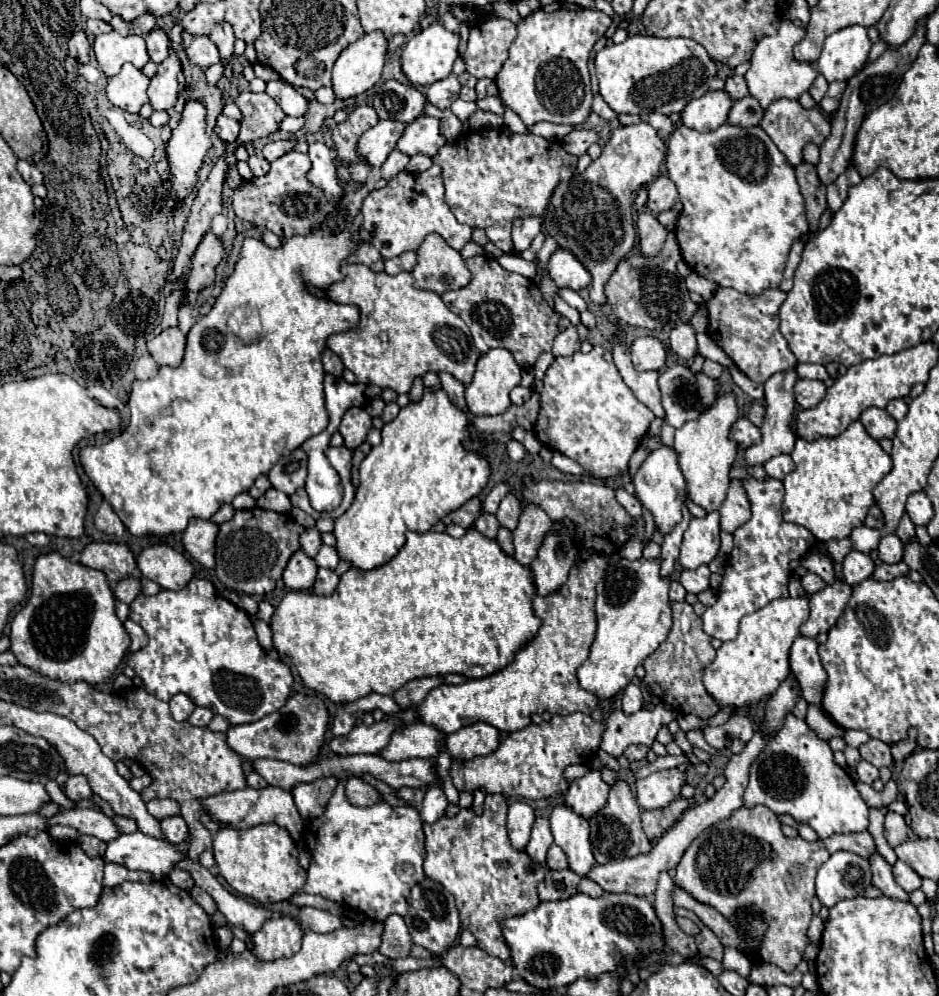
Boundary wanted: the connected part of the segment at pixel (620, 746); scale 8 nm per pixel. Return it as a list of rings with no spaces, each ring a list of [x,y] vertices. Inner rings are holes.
[[[658,703],[652,711],[644,707],[634,715],[614,709],[606,719],[606,731],[600,747],[612,757],[620,757],[622,751],[632,743],[650,747],[656,741],[660,727],[664,723],[668,725],[672,719],[676,719],[676,711],[668,709],[664,703]]]

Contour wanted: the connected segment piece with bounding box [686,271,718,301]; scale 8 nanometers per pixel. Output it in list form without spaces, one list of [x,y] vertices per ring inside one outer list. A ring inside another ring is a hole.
[[[694,271],[686,277],[686,287],[688,287],[688,291],[700,293],[700,295],[704,297],[704,301],[708,301],[708,299],[718,291],[718,283],[710,281],[710,279],[694,273]]]

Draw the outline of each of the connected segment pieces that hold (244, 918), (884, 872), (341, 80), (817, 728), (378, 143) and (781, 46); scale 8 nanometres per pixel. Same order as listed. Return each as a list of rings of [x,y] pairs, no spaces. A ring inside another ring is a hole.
[[[190,859],[180,861],[176,867],[186,869],[192,873],[196,885],[200,885],[202,889],[206,889],[212,899],[216,901],[218,909],[224,913],[228,925],[232,927],[240,927],[246,933],[256,933],[264,921],[268,919],[278,919],[278,917],[286,917],[284,913],[272,911],[272,909],[264,909],[264,907],[256,907],[248,901],[244,901],[242,897],[232,895],[208,869],[204,869],[200,863],[192,863]]]
[[[874,851],[868,857],[868,861],[870,861],[870,869],[872,869],[872,885],[878,887],[886,897],[908,901],[908,893],[894,881],[892,865],[878,851]]]
[[[366,33],[348,45],[332,71],[332,87],[338,99],[348,99],[368,91],[380,77],[388,55],[388,39],[384,33]]]
[[[808,705],[808,715],[806,715],[806,723],[810,725],[810,729],[820,737],[820,739],[830,739],[834,735],[844,735],[844,729],[838,727],[820,707],[816,705]]]
[[[378,121],[370,127],[358,141],[358,151],[368,159],[370,165],[382,167],[386,157],[396,149],[398,139],[402,137],[406,125],[400,121]]]
[[[784,17],[776,29],[774,35],[766,35],[758,41],[754,47],[752,59],[750,59],[750,69],[746,71],[746,83],[750,89],[752,97],[758,97],[762,107],[768,107],[772,101],[788,97],[788,99],[798,99],[804,91],[810,89],[814,79],[818,77],[818,71],[812,67],[812,63],[806,61],[796,61],[792,55],[792,49],[798,41],[806,37],[806,29],[794,25],[788,17]]]

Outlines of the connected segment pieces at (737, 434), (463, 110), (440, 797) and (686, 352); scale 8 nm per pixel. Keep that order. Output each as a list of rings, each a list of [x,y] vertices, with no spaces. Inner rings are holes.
[[[746,415],[738,417],[738,421],[730,429],[730,439],[744,445],[744,447],[750,447],[752,443],[758,443],[760,437],[762,437],[760,427],[756,427]]]
[[[456,99],[456,101],[452,103],[450,111],[462,121],[464,127],[468,127],[468,119],[474,115],[474,111],[476,111],[476,103],[466,103],[466,101],[462,101],[462,99]]]
[[[430,787],[426,791],[426,797],[424,797],[424,803],[420,809],[420,817],[424,823],[434,823],[446,813],[446,807],[448,807],[448,799],[446,799],[442,787]]]
[[[682,323],[676,325],[670,333],[670,349],[684,359],[692,359],[698,351],[698,343],[696,343],[696,331],[690,323]]]

